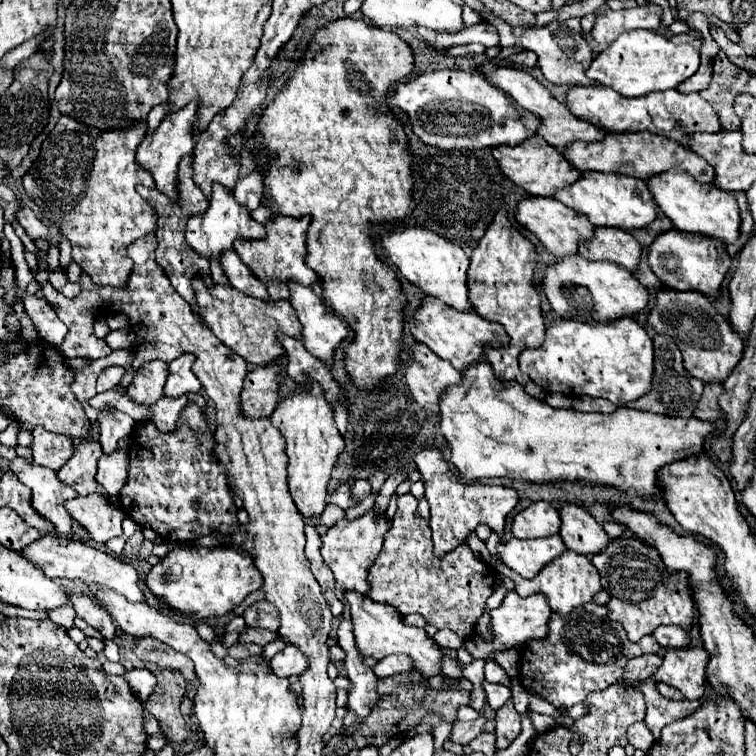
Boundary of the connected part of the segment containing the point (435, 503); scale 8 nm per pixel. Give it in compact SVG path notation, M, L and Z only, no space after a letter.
M422 449L414 457L416 467L422 475L426 487L426 499L430 503L430 529L434 541L434 555L444 557L454 551L458 545L466 543L470 533L476 531L480 523L488 525L498 537L504 535L506 515L518 505L518 493L514 489L496 487L496 485L462 485L458 477L450 471L438 449Z

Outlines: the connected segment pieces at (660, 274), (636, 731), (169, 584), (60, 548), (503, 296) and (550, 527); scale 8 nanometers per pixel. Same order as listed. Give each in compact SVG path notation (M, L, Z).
M678 229L664 231L652 241L648 249L648 263L662 285L676 291L692 289L704 293L706 297L720 295L720 283L730 269L730 257L726 253L726 245L720 239L704 237L698 233L684 233Z
M634 723L628 729L628 741L636 749L642 749L642 751L648 751L654 745L654 737L652 737L652 733L650 733L650 729L648 729L646 723Z
M178 545L170 547L168 555L148 571L144 585L154 597L164 601L166 607L178 613L216 619L240 605L246 595L260 589L262 581L260 573L256 573L256 565L252 565L252 557L248 557L244 549L202 549Z
M44 535L40 541L34 541L28 549L24 549L24 553L20 555L24 555L30 563L42 569L44 575L50 579L80 579L84 583L100 583L124 595L126 599L136 597L136 601L144 601L144 595L140 593L140 587L138 587L138 573L130 563L122 563L120 559L114 559L112 555L106 555L84 543L70 541L68 545L60 545L56 537Z
M506 211L494 217L486 235L480 239L478 247L472 253L470 269L468 269L468 297L472 309L488 321L496 321L504 325L510 335L508 347L486 347L484 357L490 361L494 375L500 381L516 381L526 385L530 381L518 367L518 355L528 347L540 347L544 341L544 319L540 311L540 297L534 285L534 269L536 269L536 249L534 245L506 219Z
M538 501L518 513L512 521L512 533L518 539L550 537L560 531L560 513L552 503Z

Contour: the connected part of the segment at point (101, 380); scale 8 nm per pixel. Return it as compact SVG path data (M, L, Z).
M114 365L114 367L104 369L104 371L100 373L100 377L98 377L96 391L98 391L98 393L104 393L104 391L108 391L108 389L116 387L116 385L120 383L120 379L122 379L122 377L124 377L124 367Z

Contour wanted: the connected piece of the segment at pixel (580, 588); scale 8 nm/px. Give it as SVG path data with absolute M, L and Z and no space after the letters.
M566 551L564 557L560 557L560 561L552 561L552 565L544 567L534 579L524 579L504 564L497 565L494 570L498 579L508 577L514 581L514 591L520 597L528 597L532 593L544 593L544 597L548 601L548 607L556 615L572 613L574 609L590 603L592 597L600 591L598 569L592 565L592 561L588 557L580 557L578 553L570 553L570 551Z

